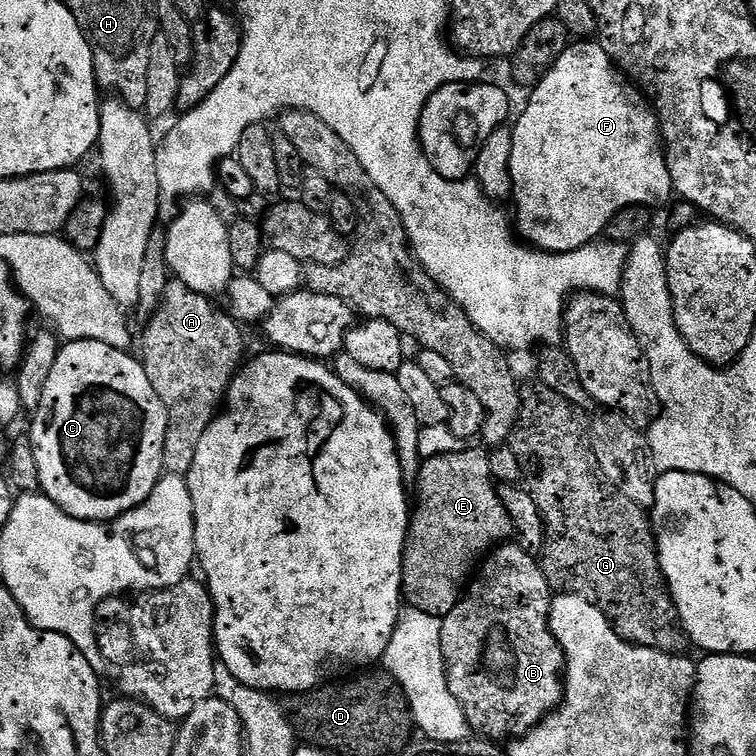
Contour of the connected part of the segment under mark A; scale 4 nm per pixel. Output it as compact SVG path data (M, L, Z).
M173 279L164 292L164 297L158 306L158 310L151 313L149 320L152 321L145 326L144 341L140 344L141 350L144 351L142 363L146 370L146 378L150 378L150 386L154 386L158 398L162 398L162 406L166 406L166 410L168 411L166 442L164 443L164 471L174 476L187 477L190 466L194 466L194 458L198 451L198 441L202 439L202 434L206 434L206 426L210 426L210 422L215 420L221 411L222 405L225 403L228 395L228 387L231 386L232 379L236 377L236 373L240 371L246 360L246 355L244 356L244 336L240 333L241 325L233 320L227 311L221 310L221 312L219 312L212 303L213 301L209 299L209 297L198 294L194 290L190 290L180 280Z

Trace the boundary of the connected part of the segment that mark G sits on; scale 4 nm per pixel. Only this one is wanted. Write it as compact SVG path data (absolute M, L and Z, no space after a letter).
M534 382L520 393L520 417L510 437L510 447L522 466L522 484L538 502L544 519L544 551L542 567L550 587L560 594L586 598L610 622L610 626L628 644L665 652L671 656L687 653L688 635L680 627L680 619L660 569L656 553L656 534L649 513L622 494L602 474L592 449L590 420L561 394Z

